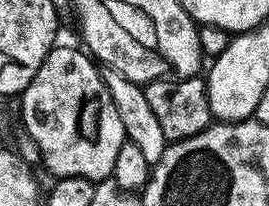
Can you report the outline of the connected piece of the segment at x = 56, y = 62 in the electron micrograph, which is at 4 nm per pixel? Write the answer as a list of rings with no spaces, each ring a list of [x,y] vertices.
[[[60,43],[49,51],[46,59],[42,59],[42,67],[38,67],[38,75],[30,79],[19,98],[20,113],[24,116],[25,131],[40,148],[44,165],[53,173],[53,178],[81,177],[92,182],[107,181],[114,171],[118,151],[126,140],[122,118],[118,116],[118,107],[114,107],[114,99],[110,99],[110,91],[97,62],[83,48],[80,49]]]

